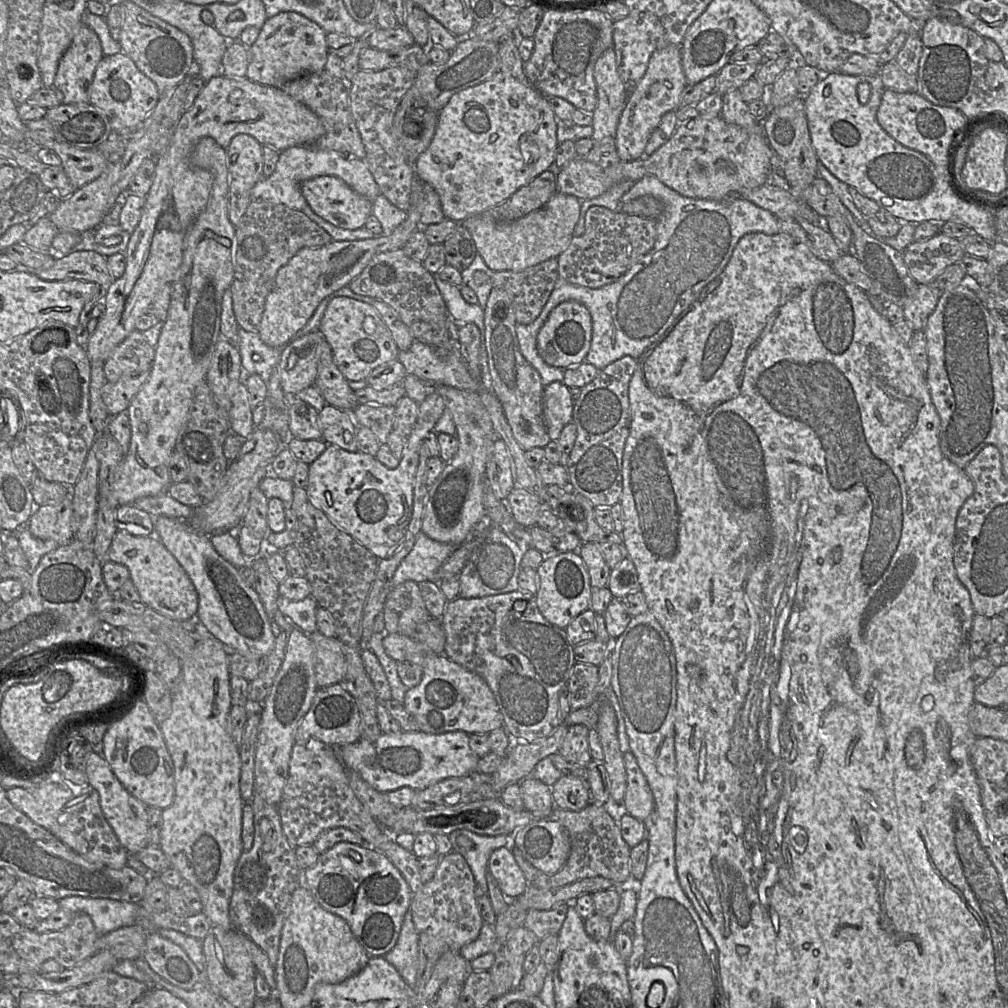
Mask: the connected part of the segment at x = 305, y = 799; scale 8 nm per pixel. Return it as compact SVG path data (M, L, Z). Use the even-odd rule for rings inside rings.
M310 739L305 744L294 744L289 776L276 807L283 832L294 848L312 845L320 834L336 827L348 828L355 832L366 846L381 844L393 836L372 818L352 791L347 769L338 759L337 750L316 739Z

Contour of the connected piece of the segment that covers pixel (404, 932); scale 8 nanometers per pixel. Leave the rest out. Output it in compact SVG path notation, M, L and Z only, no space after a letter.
M408 910L403 918L401 931L395 946L383 957L392 964L405 982L413 988L419 967L419 934Z

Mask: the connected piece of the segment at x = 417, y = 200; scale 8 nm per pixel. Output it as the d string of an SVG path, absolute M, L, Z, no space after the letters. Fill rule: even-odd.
M414 175L407 218L390 235L355 241L331 241L318 248L302 248L282 266L277 272L274 287L265 300L258 330L261 340L270 347L285 346L306 325L320 302L346 287L375 255L402 249L414 232L422 231L420 218L425 205L424 185Z

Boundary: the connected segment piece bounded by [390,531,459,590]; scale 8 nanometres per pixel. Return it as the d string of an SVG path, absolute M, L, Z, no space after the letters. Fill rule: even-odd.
M423 532L417 535L408 555L399 563L390 580L390 590L405 581L437 581L437 571L459 545L433 540Z

